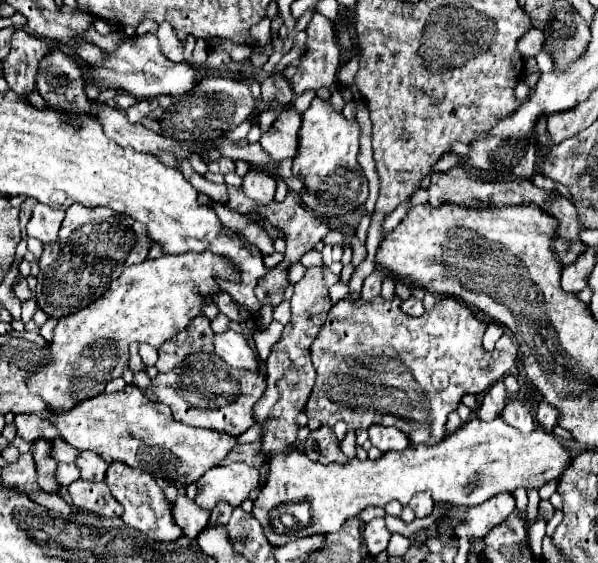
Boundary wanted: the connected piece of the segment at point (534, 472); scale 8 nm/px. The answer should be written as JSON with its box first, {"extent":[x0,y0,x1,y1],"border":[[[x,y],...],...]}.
{"extent":[252,417,570,547],"border":[[[496,417],[488,423],[470,419],[434,447],[416,445],[414,449],[388,451],[376,461],[352,459],[346,465],[320,465],[310,461],[302,451],[288,451],[272,455],[268,465],[270,471],[258,499],[254,501],[252,513],[260,521],[270,545],[278,547],[282,545],[282,539],[276,539],[280,531],[272,529],[270,511],[282,503],[306,501],[312,513],[310,535],[334,533],[348,517],[354,517],[370,505],[384,507],[390,501],[408,505],[410,499],[420,491],[432,491],[436,503],[444,501],[472,507],[484,503],[496,493],[512,493],[516,487],[538,489],[562,475],[562,471],[570,465],[570,453],[558,443],[554,435],[542,429],[524,435],[508,425],[502,417]]]}

